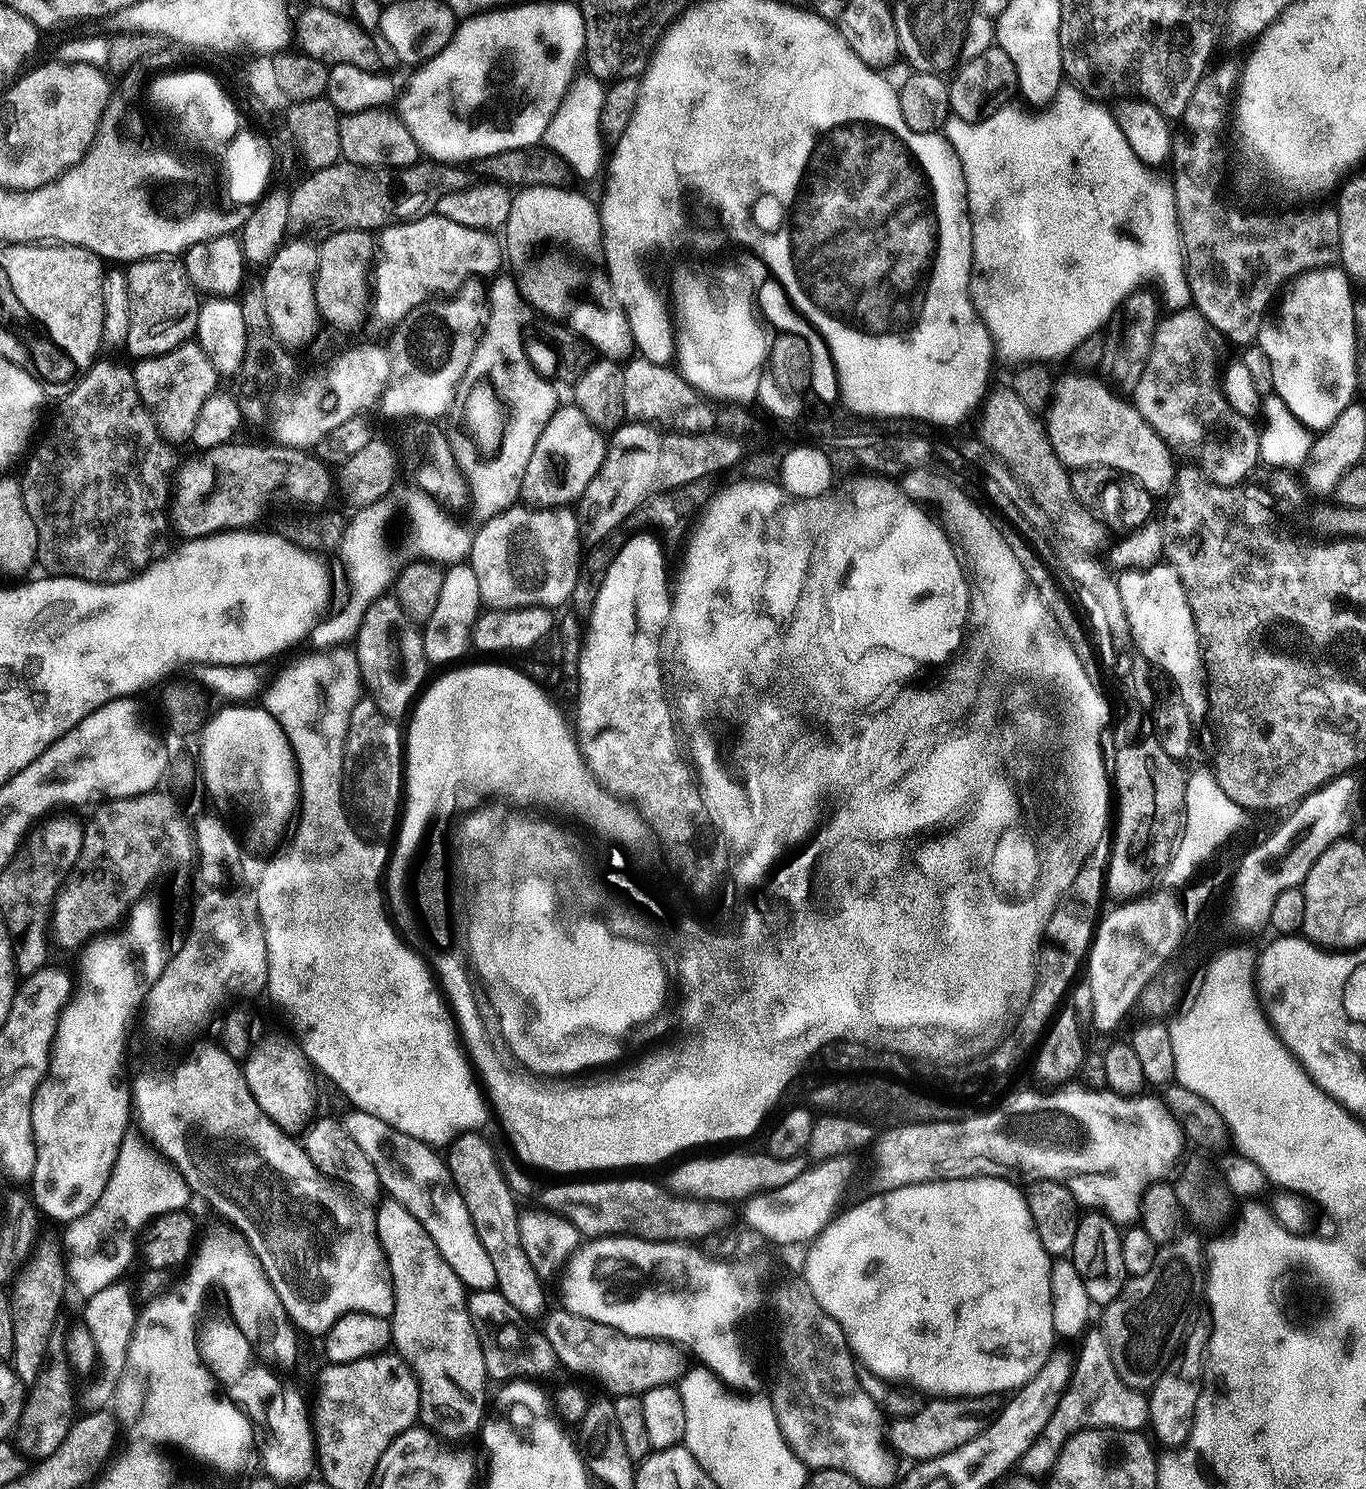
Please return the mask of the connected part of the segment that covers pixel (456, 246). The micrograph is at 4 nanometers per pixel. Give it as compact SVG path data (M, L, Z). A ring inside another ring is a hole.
M421 214L416 217L415 220L405 220L398 224L392 224L386 229L383 229L378 236L378 259L374 264L374 312L381 316L384 320L389 320L389 325L395 326L400 323L400 319L406 314L410 313L417 307L417 305L425 303L430 297L435 294L440 294L443 288L449 288L448 290L455 289L461 282L476 277L484 277L491 274L496 274L501 271L500 260L502 264L502 244L499 239L496 240L491 231L483 228L471 228L470 226L462 226L462 222L452 222L450 218L442 218L435 214Z

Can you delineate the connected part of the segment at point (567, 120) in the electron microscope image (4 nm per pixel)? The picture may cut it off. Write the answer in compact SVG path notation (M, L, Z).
M591 74L577 75L567 90L554 118L546 126L541 143L558 153L567 162L569 169L582 178L594 177L604 164L604 139L600 132L602 102L605 101L605 85Z

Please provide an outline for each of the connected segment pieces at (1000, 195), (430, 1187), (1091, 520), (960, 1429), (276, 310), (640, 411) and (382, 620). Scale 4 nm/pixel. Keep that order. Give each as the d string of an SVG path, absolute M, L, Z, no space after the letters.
M1068 82L1061 86L1054 94L1048 104L1043 105L1039 110L1029 110L1024 108L1012 108L1013 106L1005 106L999 108L990 118L979 120L978 122L966 122L962 118L949 115L948 119L944 121L942 134L947 138L952 149L958 154L958 162L962 162L962 174L966 182L966 190L968 191L968 217L972 220L972 281L970 282L970 294L972 301L976 307L976 312L982 318L982 322L986 326L986 330L992 339L992 346L997 357L1000 356L1004 360L1009 360L1013 366L1032 366L1037 362L1048 362L1044 360L1060 360L1071 357L1072 351L1076 349L1082 342L1086 342L1091 336L1097 335L1101 330L1100 327L1111 318L1115 312L1123 305L1126 297L1130 293L1143 289L1145 286L1152 286L1148 284L1156 284L1155 291L1158 293L1159 299L1162 301L1163 307L1168 310L1179 310L1189 307L1192 304L1192 295L1190 294L1190 286L1188 279L1184 273L1184 245L1180 242L1180 227L1176 221L1176 195L1171 186L1166 186L1155 176L1153 169L1149 165L1143 164L1138 158L1138 154L1134 154L1134 150L1130 150L1130 142L1126 142L1126 134L1122 134L1122 130L1118 130L1118 122L1112 116L1111 111L1106 107L1103 108L1099 99L1093 98L1075 84Z
M352 1110L349 1113L349 1116L343 1117L342 1120L344 1129L350 1134L350 1138L354 1138L354 1142L358 1142L362 1154L366 1154L366 1158L370 1158L380 1179L381 1189L391 1199L406 1206L406 1210L410 1210L410 1214L414 1214L414 1218L418 1218L418 1222L424 1227L426 1234L430 1234L430 1238L434 1238L434 1246L438 1246L442 1258L446 1258L446 1262L450 1262L450 1270L454 1270L454 1274L458 1274L465 1289L473 1291L495 1289L496 1279L494 1278L494 1266L490 1263L490 1254L486 1254L486 1246L482 1246L482 1242L474 1230L474 1222L470 1222L470 1212L464 1208L462 1194L458 1194L456 1185L452 1183L452 1175L448 1172L445 1157L441 1153L439 1156L436 1153L439 1151L433 1145L423 1144L418 1138L410 1138L410 1134L402 1134L402 1130L394 1130L394 1126L382 1122L382 1118L374 1118L374 1114L366 1114L359 1110Z
M1009 385L994 388L987 391L978 412L984 418L985 439L1004 456L1003 467L1012 472L1033 502L1045 511L1055 535L1080 548L1076 550L1094 550L1090 548L1098 547L1104 540L1105 521L1074 494L1069 469L1054 454L1054 446L1050 446L1045 421L1030 411Z
M974 1396L971 1398L932 1398L910 1418L892 1420L890 1424L890 1444L897 1453L909 1456L912 1462L923 1462L946 1454L950 1450L958 1450L958 1446L966 1446L970 1438L982 1434L982 1430L988 1425L988 1421L993 1419L997 1411L998 1402L996 1396Z
M292 238L280 245L264 272L262 295L266 298L266 314L270 314L272 333L285 349L300 348L308 344L322 329L320 311L316 308L314 282L318 270L319 247L308 238Z
M632 358L623 365L623 370L624 415L629 421L674 432L711 432L716 428L716 412L711 408L713 405L675 367Z
M395 595L381 596L366 610L354 641L354 651L367 695L388 720L403 721L425 687L424 675L430 671L430 665L424 653L421 629L409 620Z

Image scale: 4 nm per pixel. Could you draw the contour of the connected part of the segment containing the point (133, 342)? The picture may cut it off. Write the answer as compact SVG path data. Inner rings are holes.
M151 256L149 260L134 260L127 265L126 275L130 298L126 352L135 358L161 356L195 337L202 300L186 274L183 259Z

